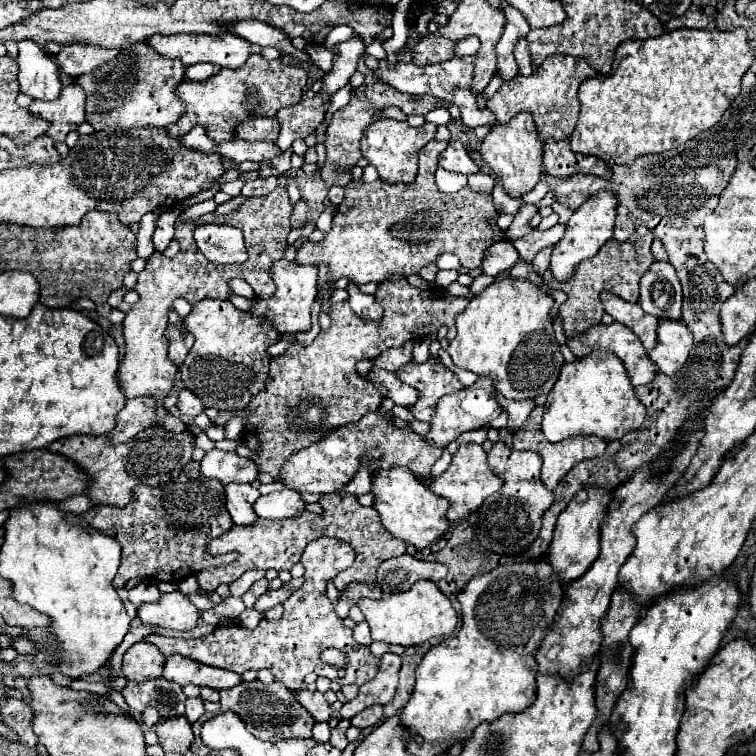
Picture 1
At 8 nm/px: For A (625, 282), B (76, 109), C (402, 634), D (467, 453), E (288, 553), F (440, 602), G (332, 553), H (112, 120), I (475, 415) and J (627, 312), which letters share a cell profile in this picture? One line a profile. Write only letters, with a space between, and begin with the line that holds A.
A
B
C F
D
E
G
H
I
J

